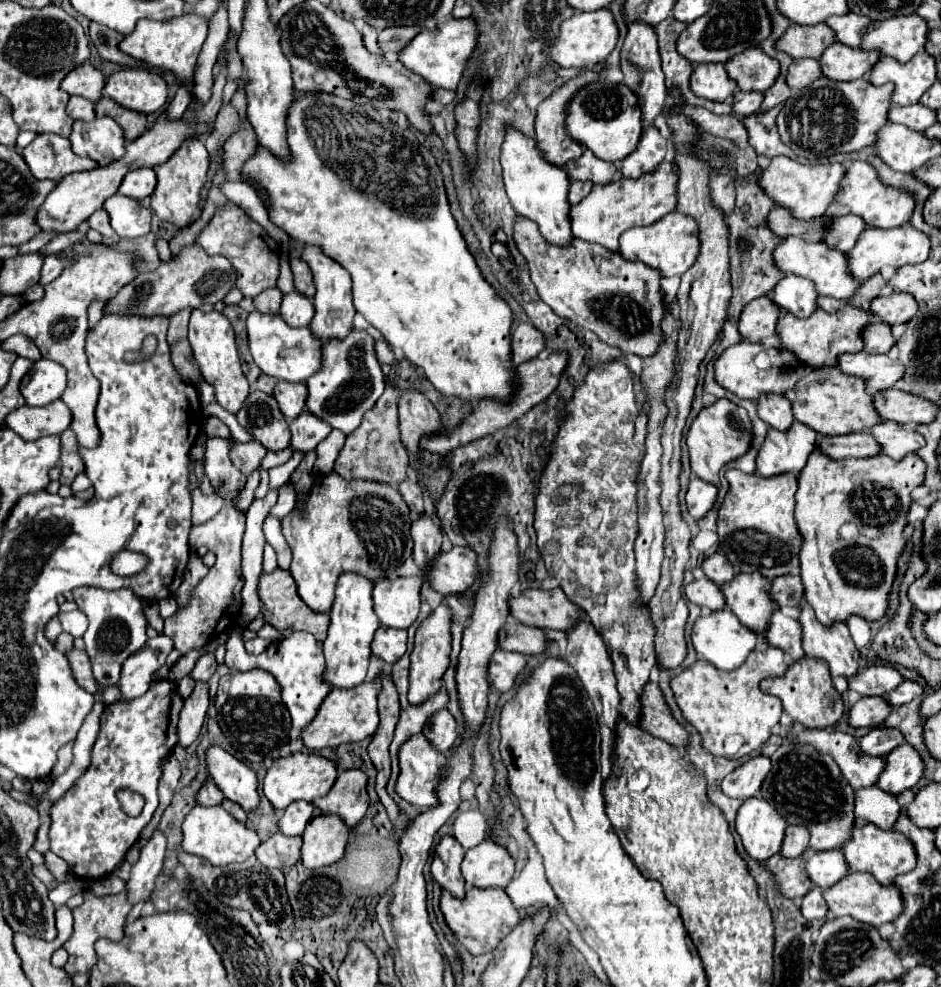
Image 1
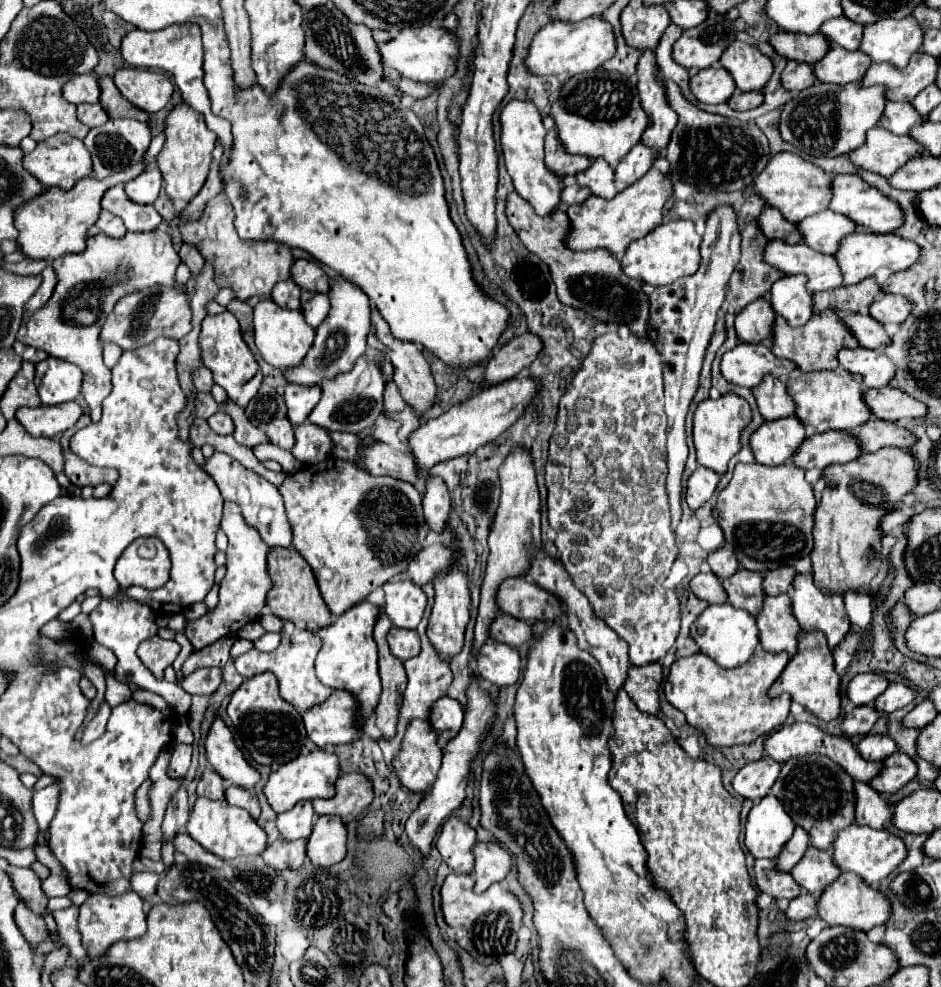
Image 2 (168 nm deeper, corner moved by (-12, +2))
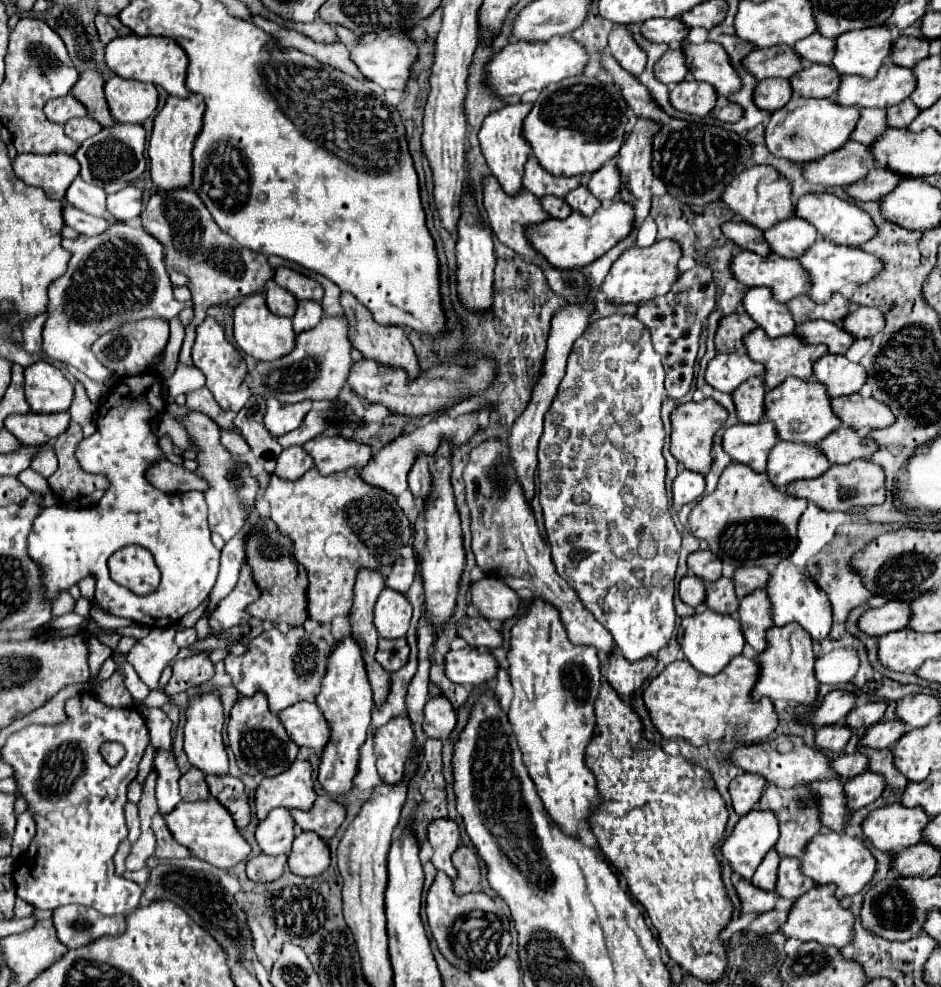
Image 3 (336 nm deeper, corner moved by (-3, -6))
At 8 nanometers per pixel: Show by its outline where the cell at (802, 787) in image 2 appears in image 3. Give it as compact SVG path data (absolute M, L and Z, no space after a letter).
M769 783L765 793L759 799L759 809L761 811L773 811L777 815L781 837L775 843L775 851L779 851L779 855L783 855L783 857L799 857L799 855L803 855L807 839L811 839L821 829L817 801L811 797L811 791L805 785L795 785L791 789L779 789L779 787Z

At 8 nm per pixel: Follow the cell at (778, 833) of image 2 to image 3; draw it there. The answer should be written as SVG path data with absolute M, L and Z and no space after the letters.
M753 809L739 819L733 833L721 845L721 855L743 879L751 879L757 865L779 839L779 823L771 811Z

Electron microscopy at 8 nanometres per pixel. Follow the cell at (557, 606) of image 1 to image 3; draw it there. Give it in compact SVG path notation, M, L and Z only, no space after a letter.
M485 575L483 579L471 583L469 591L471 605L487 621L501 623L509 617L517 617L519 613L519 595L499 579L491 579L489 575Z

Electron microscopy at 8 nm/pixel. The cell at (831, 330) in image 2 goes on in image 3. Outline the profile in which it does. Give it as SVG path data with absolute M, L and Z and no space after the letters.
M757 327L755 331L751 331L751 335L745 335L743 337L743 345L747 349L747 355L757 361L757 363L763 363L765 367L765 387L767 389L773 389L777 387L779 383L783 383L789 375L793 377L799 377L799 379L809 379L811 373L813 373L813 363L827 353L827 347L823 345L805 345L797 339L797 335L785 335L785 337L775 337L771 339L769 335L765 335L765 331L761 327Z

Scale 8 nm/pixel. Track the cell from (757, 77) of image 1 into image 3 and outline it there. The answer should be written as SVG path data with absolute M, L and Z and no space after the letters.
M687 39L681 43L689 73L697 81L709 83L719 97L729 97L741 87L741 79L735 73L735 67L729 63L727 53L719 43L699 43L693 45Z

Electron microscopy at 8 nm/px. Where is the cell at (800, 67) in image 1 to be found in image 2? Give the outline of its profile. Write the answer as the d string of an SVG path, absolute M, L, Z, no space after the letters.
M788 61L786 69L782 71L782 85L792 93L804 91L814 83L816 83L816 75L812 75L812 67L806 63Z

